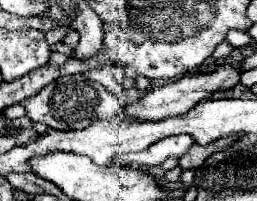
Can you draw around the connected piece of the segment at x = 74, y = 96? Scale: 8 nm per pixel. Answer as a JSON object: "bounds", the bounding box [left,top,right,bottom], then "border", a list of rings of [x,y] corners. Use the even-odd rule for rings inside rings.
{"bounds":[22,74,120,130],"border":[[[82,74],[62,76],[44,86],[36,96],[22,102],[26,116],[34,122],[44,122],[54,130],[80,130],[96,120],[114,118],[120,112],[120,98],[102,84],[84,78]]]}

